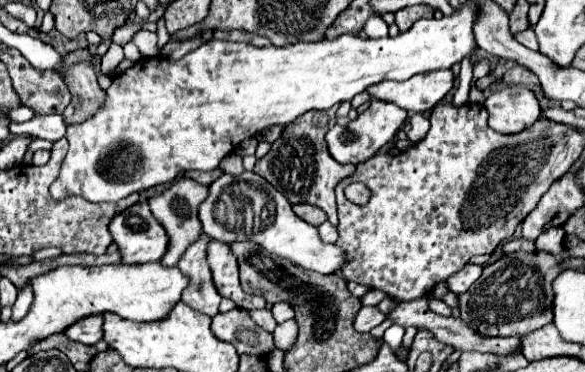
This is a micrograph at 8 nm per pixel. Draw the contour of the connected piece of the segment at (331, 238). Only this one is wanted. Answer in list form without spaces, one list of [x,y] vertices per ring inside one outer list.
[[[325,221],[321,227],[319,227],[319,235],[325,243],[335,243],[337,241],[337,227],[331,225],[329,221]]]

